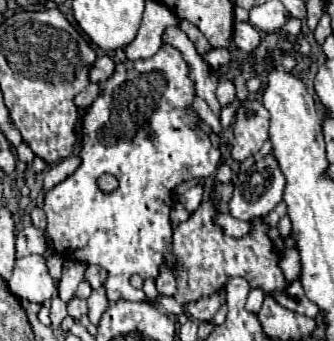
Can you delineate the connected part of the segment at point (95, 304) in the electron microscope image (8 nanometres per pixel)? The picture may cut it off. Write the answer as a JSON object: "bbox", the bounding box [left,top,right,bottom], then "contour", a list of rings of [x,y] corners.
{"bbox":[88,289,108,325],"contour":[[[94,289],[88,297],[88,319],[92,325],[98,325],[102,313],[108,309],[108,297],[104,289]]]}

